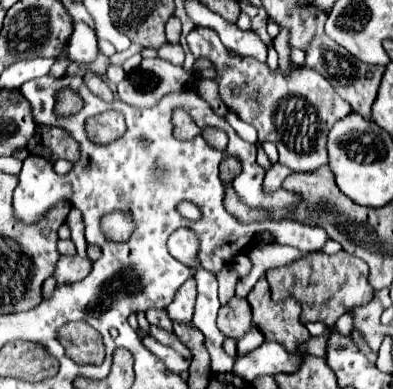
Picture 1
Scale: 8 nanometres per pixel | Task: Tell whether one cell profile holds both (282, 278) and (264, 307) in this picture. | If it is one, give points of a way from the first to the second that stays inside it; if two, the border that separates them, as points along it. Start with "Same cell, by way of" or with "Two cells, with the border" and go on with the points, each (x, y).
Two cells, with the border (265, 276), (269, 284), (271, 299), (274, 302), (294, 299), (300, 303), (301, 312), (299, 319), (305, 325)

